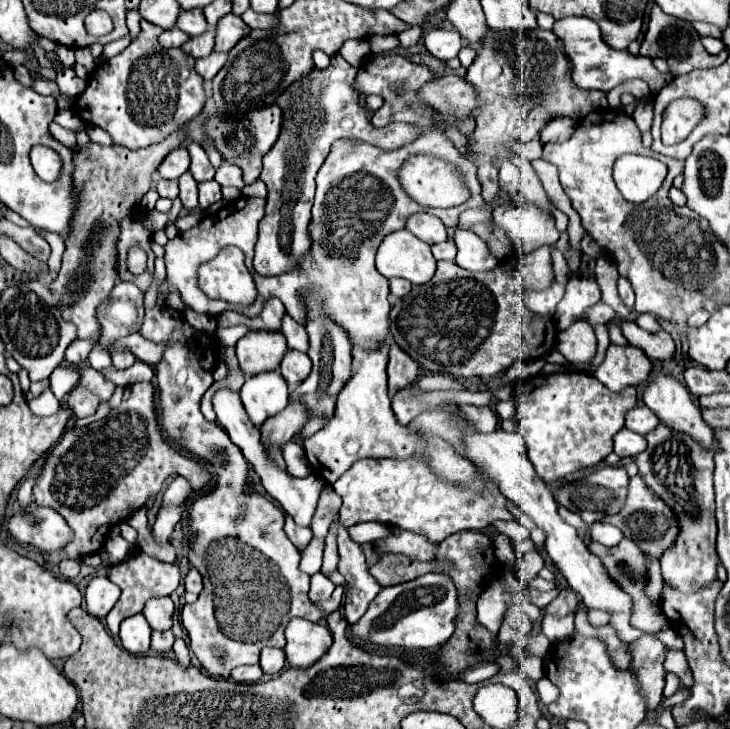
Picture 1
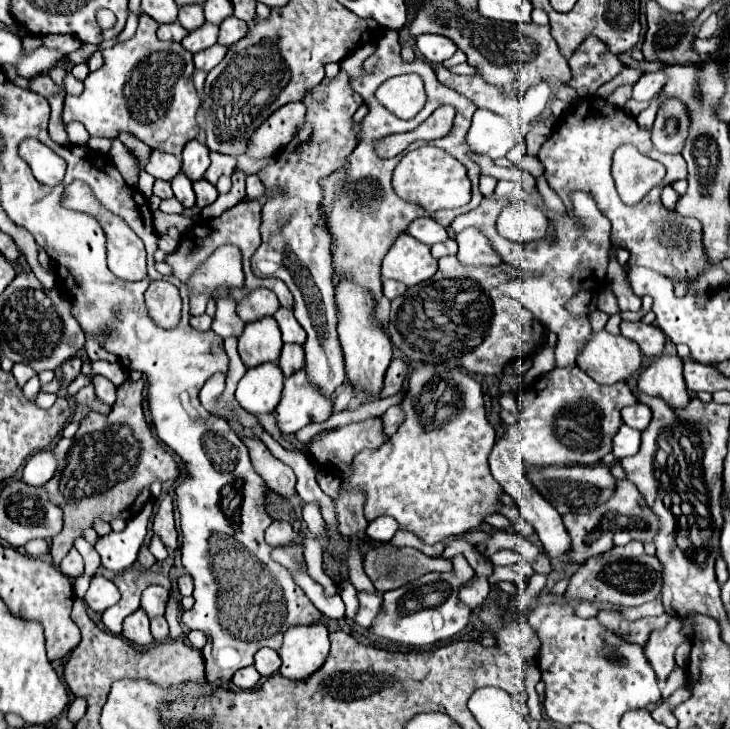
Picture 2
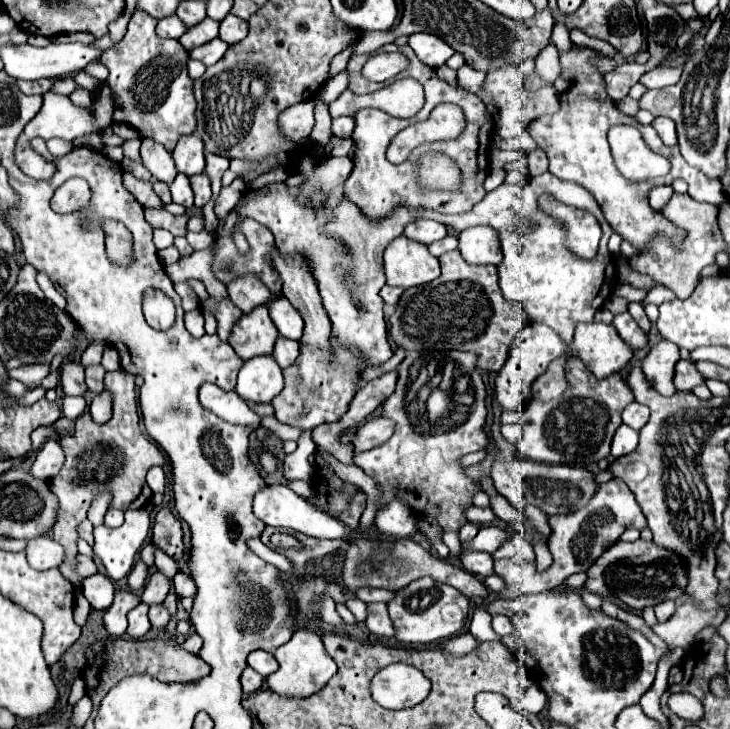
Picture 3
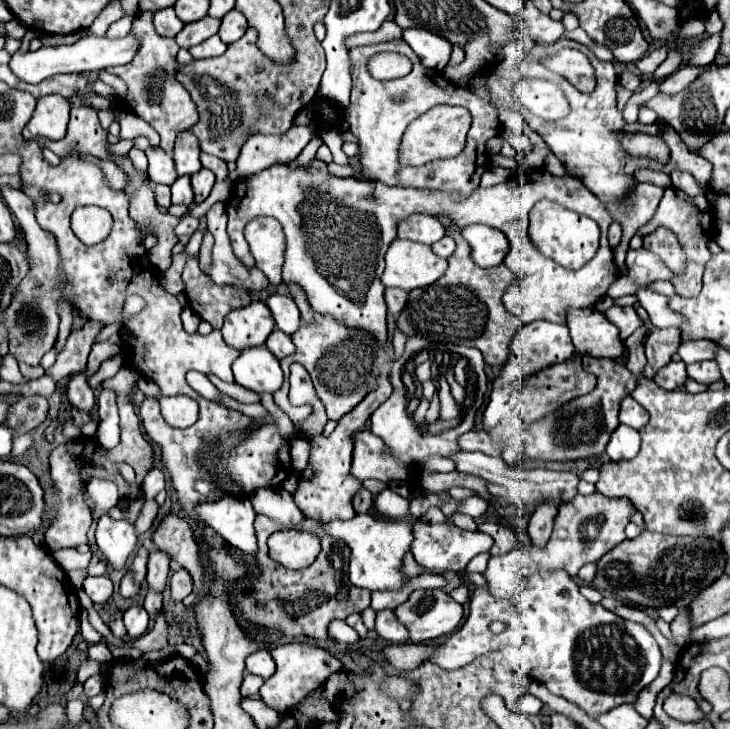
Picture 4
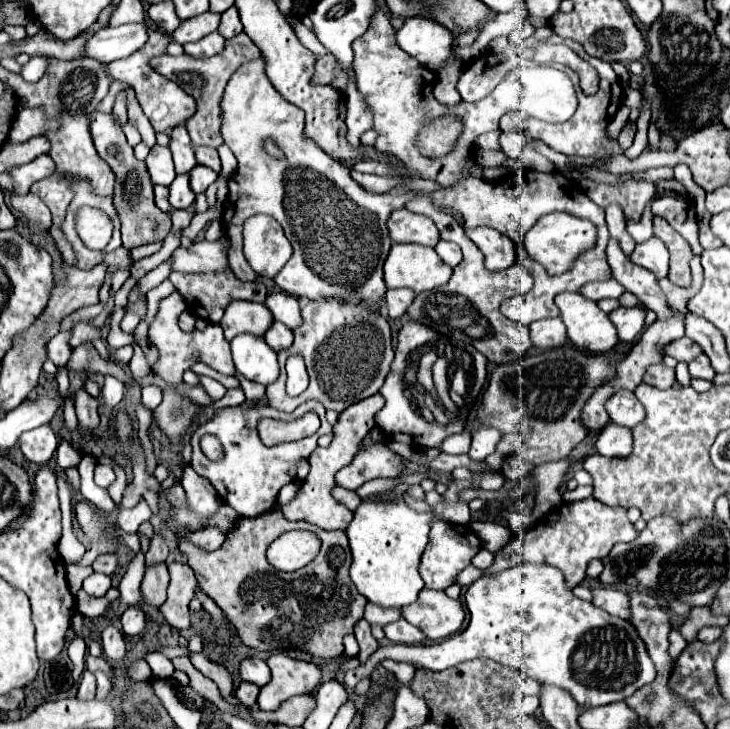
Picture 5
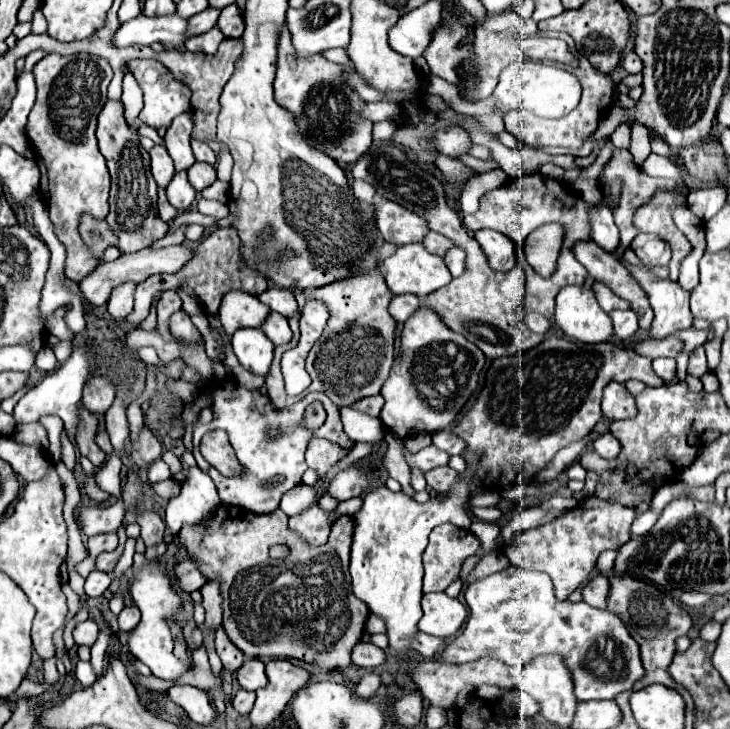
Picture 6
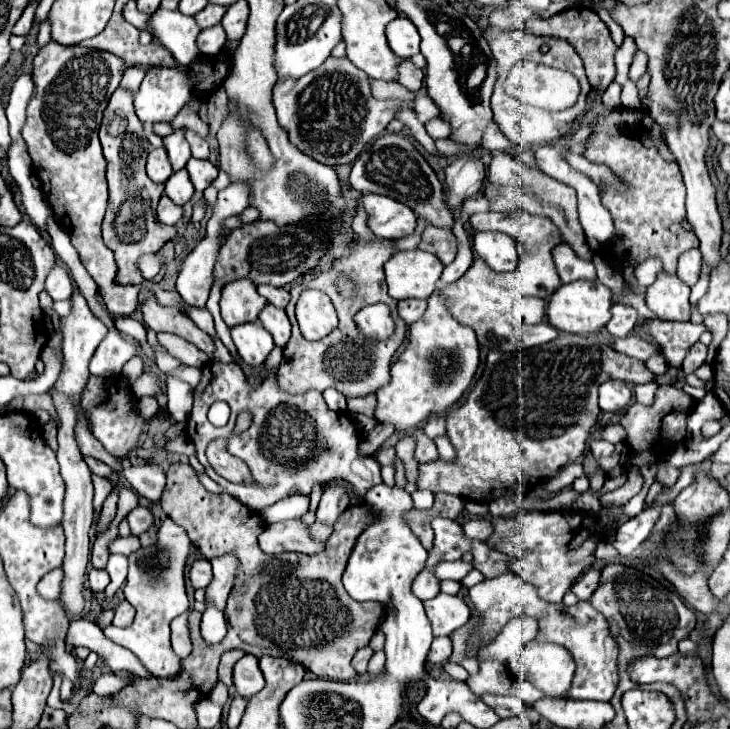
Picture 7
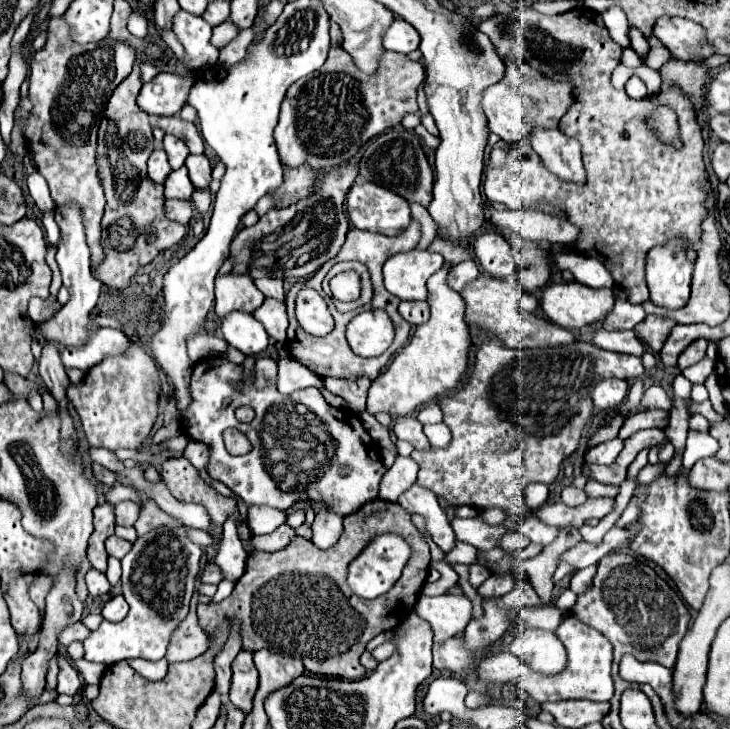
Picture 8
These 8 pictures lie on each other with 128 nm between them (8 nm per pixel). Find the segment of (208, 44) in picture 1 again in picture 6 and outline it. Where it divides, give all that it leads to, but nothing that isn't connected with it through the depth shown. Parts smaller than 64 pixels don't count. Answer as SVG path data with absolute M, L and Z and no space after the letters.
M206 8L204 12L198 12L196 16L188 18L188 38L200 36L200 34L212 30L218 22L218 14L220 14L218 8Z

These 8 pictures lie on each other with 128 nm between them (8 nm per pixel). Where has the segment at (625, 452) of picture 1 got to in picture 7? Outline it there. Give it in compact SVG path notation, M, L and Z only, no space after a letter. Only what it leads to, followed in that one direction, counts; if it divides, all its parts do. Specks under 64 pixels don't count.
M592 440L590 450L592 450L594 458L602 458L602 456L610 456L614 452L614 444L610 444L606 440Z

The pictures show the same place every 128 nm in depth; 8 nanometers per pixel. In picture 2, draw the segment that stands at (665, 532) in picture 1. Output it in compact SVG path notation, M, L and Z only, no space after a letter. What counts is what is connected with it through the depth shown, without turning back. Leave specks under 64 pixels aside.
M618 480L614 496L606 504L600 504L598 508L594 508L590 514L586 514L586 516L568 514L562 518L564 518L566 530L572 538L572 550L568 552L568 560L566 560L568 564L582 564L592 556L608 552L612 548L612 534L616 530L632 530L634 540L654 542L658 526L660 526L656 520L656 514L648 508L648 504L644 504L644 498L640 496L640 492L636 490L636 486L630 480Z

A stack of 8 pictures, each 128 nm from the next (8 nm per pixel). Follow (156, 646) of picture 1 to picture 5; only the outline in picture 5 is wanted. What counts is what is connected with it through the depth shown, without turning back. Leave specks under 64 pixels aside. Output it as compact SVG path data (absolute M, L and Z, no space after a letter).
M158 564L158 566L150 566L146 568L144 580L142 580L142 596L144 602L160 608L166 600L166 588L168 588L168 568L166 564Z

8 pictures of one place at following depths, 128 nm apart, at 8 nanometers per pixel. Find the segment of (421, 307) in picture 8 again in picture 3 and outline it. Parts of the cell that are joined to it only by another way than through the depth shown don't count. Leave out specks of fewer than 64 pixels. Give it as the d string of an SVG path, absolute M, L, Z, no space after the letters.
M384 286L382 290L380 290L380 296L384 298L384 302L388 304L388 306L394 306L396 302L398 302L398 298L400 298L400 294L402 294L404 290L402 288L396 288L396 286Z

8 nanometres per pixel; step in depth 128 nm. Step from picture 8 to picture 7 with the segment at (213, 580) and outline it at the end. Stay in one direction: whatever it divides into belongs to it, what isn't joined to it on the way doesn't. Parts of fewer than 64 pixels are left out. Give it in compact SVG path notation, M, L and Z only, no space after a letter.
M194 560L188 574L194 588L206 588L212 580L212 566L208 560Z

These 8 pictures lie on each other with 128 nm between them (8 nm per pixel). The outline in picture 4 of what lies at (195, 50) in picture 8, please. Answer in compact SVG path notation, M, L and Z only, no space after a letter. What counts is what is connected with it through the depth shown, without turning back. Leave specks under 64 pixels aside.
M128 34L126 38L118 38L118 40L108 40L106 36L86 36L80 38L76 44L70 46L44 46L36 52L28 50L28 52L16 52L10 58L10 70L28 84L38 84L44 78L50 78L54 74L84 74L84 72L98 72L110 66L120 66L120 64L128 64L132 60L132 56L138 50L138 40Z

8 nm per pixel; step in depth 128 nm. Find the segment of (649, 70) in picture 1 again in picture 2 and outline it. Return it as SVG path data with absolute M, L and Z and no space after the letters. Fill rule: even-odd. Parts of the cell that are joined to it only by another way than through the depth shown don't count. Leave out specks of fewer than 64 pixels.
M588 36L574 51L568 64L572 70L572 80L566 82L566 86L574 88L578 96L596 94L602 84L610 82L624 70L620 58L612 54L596 36ZM656 98L650 102L650 106L639 113L638 115L638 125L644 130L650 130L654 124L658 112L658 104L656 104Z

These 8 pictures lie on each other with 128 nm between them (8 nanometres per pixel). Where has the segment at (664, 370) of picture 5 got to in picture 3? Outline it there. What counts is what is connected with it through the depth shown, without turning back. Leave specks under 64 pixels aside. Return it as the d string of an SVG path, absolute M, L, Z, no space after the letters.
M680 360L678 364L676 364L676 376L674 376L674 384L676 384L676 388L678 390L692 390L692 388L696 388L696 386L700 386L700 384L704 384L706 380L704 380L704 376L700 376L700 372L698 372L698 368L696 368L696 364L694 362L690 362L690 360Z

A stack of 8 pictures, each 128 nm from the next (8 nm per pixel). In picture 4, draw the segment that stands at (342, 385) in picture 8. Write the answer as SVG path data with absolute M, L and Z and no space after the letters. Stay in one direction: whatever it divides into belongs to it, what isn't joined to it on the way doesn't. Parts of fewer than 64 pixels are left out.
M382 374L378 380L378 388L372 390L352 412L340 418L338 426L330 436L316 436L316 440L310 442L310 464L312 464L312 476L310 484L300 484L300 488L294 494L296 504L300 510L314 520L350 520L356 512L352 508L352 498L354 494L362 488L362 482L356 480L350 472L350 462L352 462L352 448L354 448L354 434L364 430L368 424L368 418L372 412L392 394L392 384L388 380L388 374Z

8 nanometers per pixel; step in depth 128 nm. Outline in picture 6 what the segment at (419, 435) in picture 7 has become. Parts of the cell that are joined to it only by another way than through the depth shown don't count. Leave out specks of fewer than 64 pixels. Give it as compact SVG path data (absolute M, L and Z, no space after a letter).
M428 446L416 454L404 453L404 457L412 468L420 468L422 472L432 470L436 466L446 466L450 460L450 454L438 450L436 446Z

